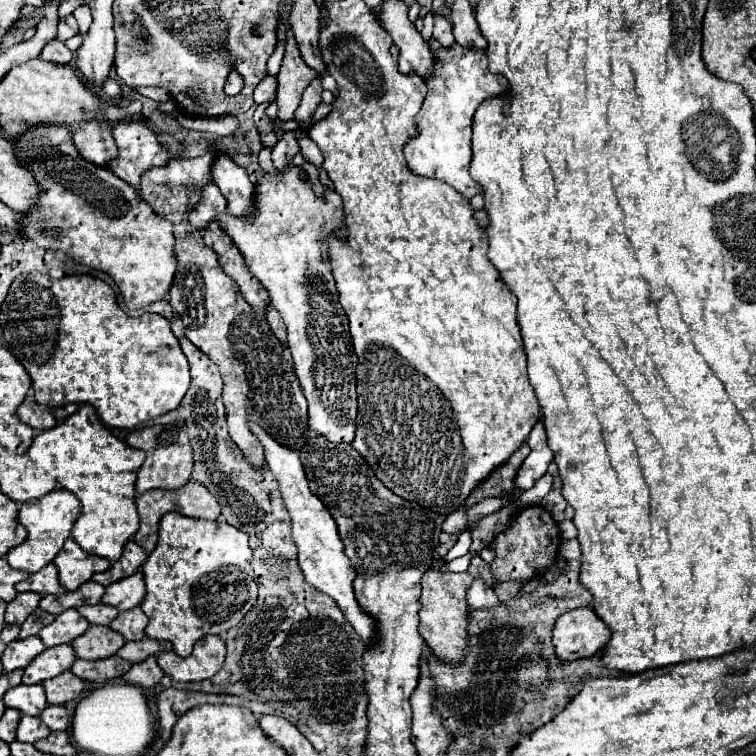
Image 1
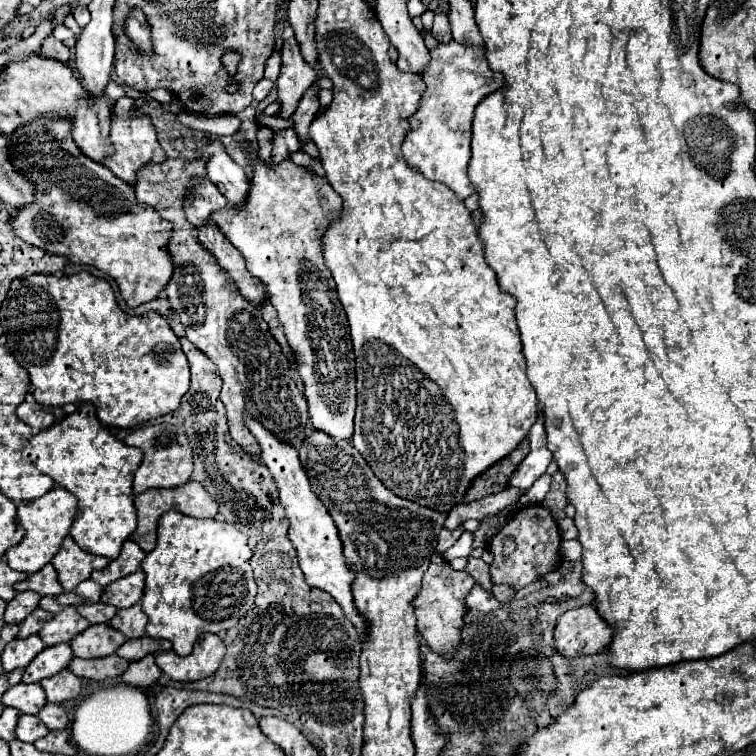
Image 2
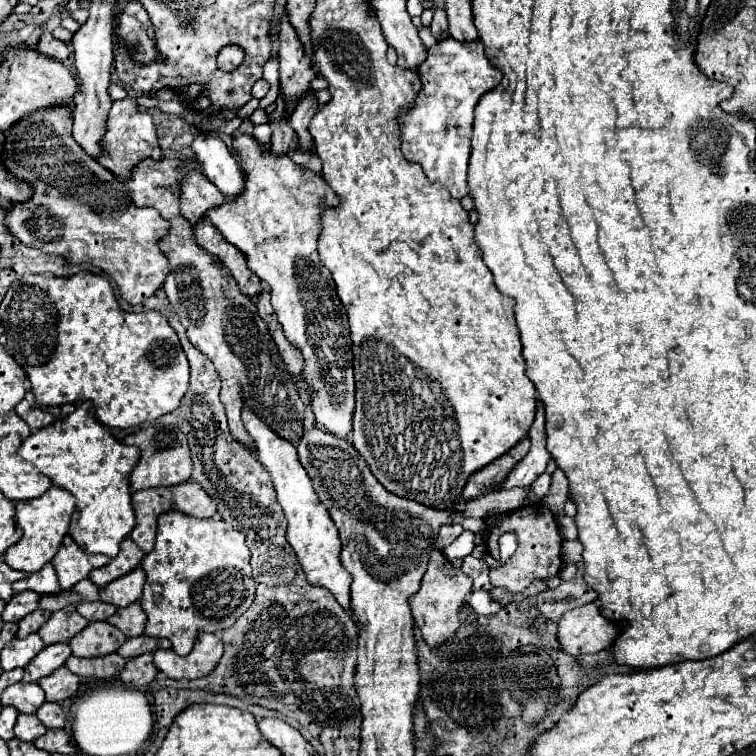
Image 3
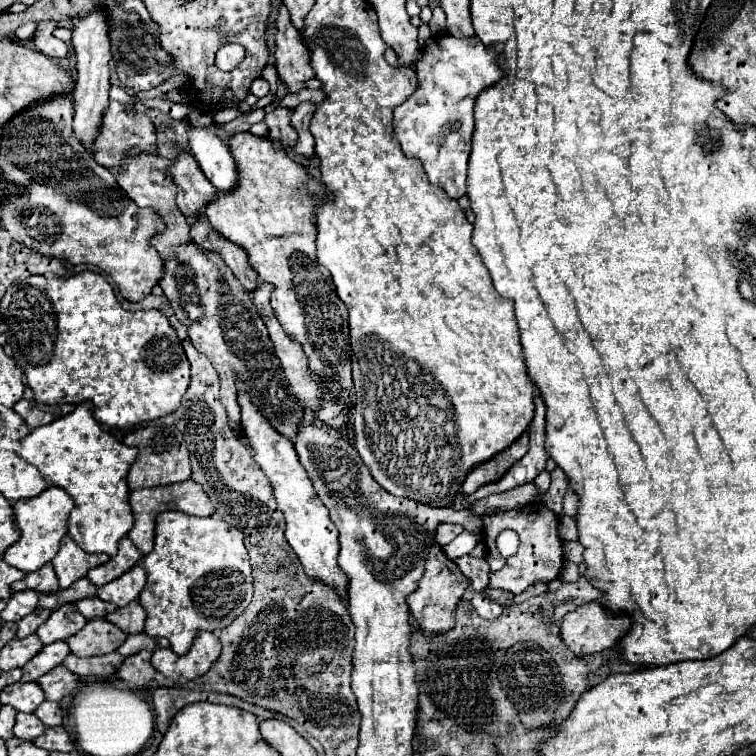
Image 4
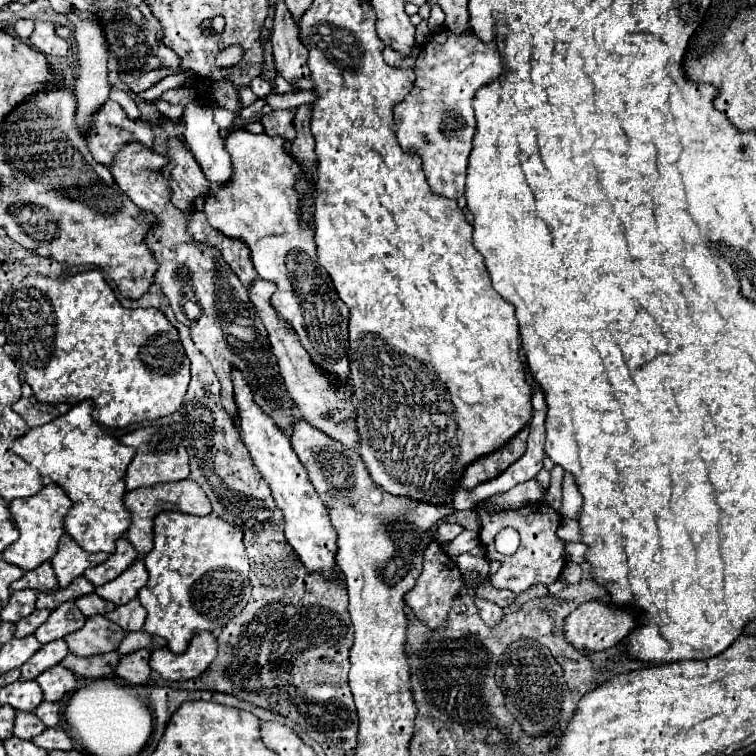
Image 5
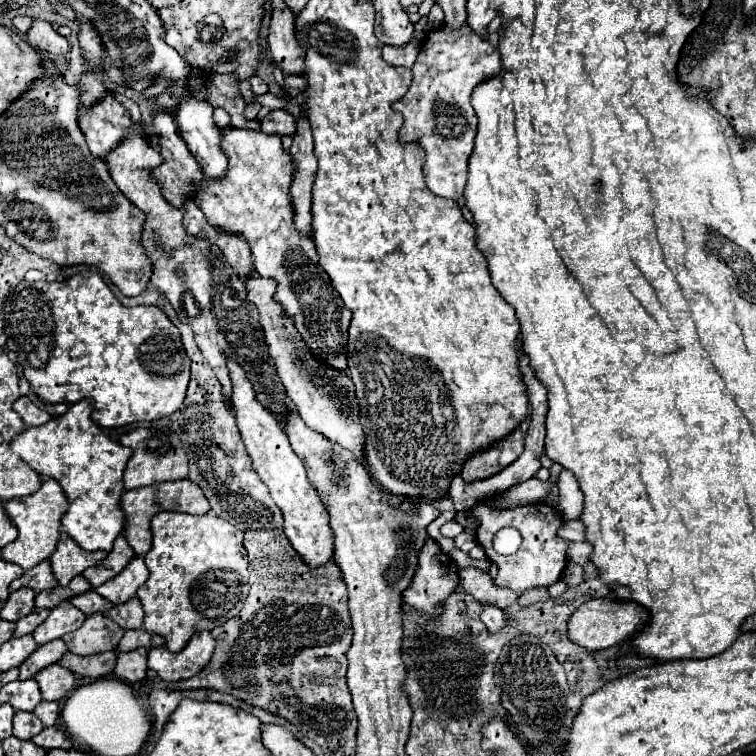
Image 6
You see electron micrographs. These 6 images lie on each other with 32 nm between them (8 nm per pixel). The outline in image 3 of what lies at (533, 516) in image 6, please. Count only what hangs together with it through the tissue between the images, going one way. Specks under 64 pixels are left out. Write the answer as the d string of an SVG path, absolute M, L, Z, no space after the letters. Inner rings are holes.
M532 504L532 508L514 510L510 514L502 514L502 516L494 518L494 526L490 528L490 538L488 538L488 552L496 560L498 560L498 538L506 532L516 534L518 548L500 568L490 568L492 586L504 586L516 594L534 580L548 580L550 576L558 574L560 564L562 564L562 560L560 560L562 536L558 532L558 524L556 524L552 512L544 504Z

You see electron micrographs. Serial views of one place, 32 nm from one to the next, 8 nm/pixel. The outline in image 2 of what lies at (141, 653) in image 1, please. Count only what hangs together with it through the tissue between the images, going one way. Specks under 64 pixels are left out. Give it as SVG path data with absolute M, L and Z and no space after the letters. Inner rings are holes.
M144 636L144 638L140 638L140 640L130 640L130 642L126 642L124 646L118 648L116 654L122 656L122 658L126 658L126 660L130 660L130 662L134 662L134 660L142 660L142 658L148 656L148 654L156 654L156 652L160 652L160 650L166 650L166 646L164 646L160 640L152 640L152 638Z

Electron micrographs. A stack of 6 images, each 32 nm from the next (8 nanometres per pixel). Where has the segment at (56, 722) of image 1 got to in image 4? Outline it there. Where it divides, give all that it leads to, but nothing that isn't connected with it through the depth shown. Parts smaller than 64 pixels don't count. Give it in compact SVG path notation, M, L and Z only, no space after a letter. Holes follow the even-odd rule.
M44 702L44 704L40 704L40 708L36 710L36 716L38 716L48 728L62 726L62 722L64 722L64 712L62 712L62 708L60 708L58 702Z

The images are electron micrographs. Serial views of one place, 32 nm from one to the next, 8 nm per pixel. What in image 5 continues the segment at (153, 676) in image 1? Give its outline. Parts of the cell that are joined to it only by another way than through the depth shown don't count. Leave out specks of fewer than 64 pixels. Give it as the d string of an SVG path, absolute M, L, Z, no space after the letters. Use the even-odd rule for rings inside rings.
M140 650L140 652L132 652L128 656L122 656L118 668L116 668L116 676L120 676L122 680L126 680L130 686L138 686L138 684L146 684L150 680L150 650Z

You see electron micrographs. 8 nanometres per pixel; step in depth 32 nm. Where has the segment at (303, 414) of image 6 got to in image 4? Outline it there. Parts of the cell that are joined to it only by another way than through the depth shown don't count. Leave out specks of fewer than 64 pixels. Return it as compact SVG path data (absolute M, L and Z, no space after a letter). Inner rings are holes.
M260 284L258 290L252 292L254 306L258 308L258 314L260 314L260 318L264 320L264 324L266 324L266 328L268 328L268 332L270 332L270 338L272 338L274 348L276 348L276 356L278 356L280 362L282 362L284 374L286 374L286 378L288 378L288 382L290 382L290 388L292 388L294 396L296 396L298 400L302 400L304 410L314 418L314 424L320 424L320 420L316 418L316 412L318 412L318 408L320 408L320 392L322 392L320 380L316 380L316 376L308 370L308 358L304 356L304 350L302 350L298 344L294 344L294 340L280 328L280 322L276 320L272 308L270 308L270 294L272 294L272 286L270 286L270 284Z

